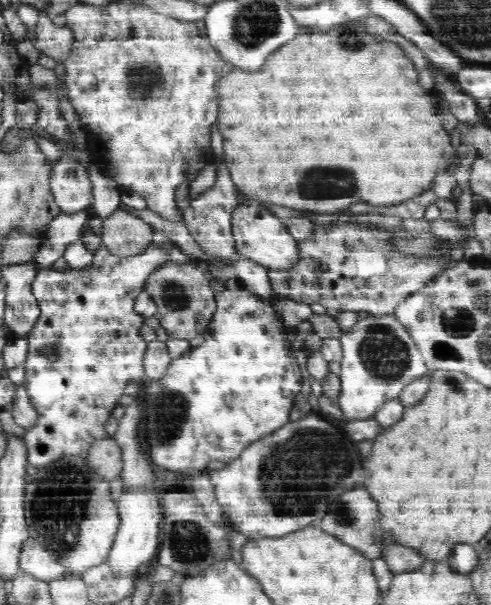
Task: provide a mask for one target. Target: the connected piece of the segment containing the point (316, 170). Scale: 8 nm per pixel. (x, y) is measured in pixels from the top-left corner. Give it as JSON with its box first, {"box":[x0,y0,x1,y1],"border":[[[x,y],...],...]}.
{"box":[218,21,457,215],"border":[[[346,21],[345,24],[334,26],[328,32],[303,29],[293,40],[270,52],[268,60],[258,72],[248,72],[238,66],[231,66],[218,84],[218,90],[222,92],[222,106],[220,106],[220,120],[218,120],[218,132],[224,138],[224,162],[222,162],[230,178],[234,181],[239,192],[248,198],[262,202],[276,204],[279,208],[293,208],[304,212],[313,212],[318,215],[336,213],[346,206],[356,202],[366,202],[371,205],[393,205],[406,201],[406,198],[418,196],[422,190],[428,190],[432,186],[432,180],[436,172],[453,168],[457,159],[455,148],[446,132],[442,132],[442,120],[434,116],[428,89],[418,86],[417,71],[406,57],[403,50],[389,41],[377,42],[370,34],[364,31],[360,21]]]}

